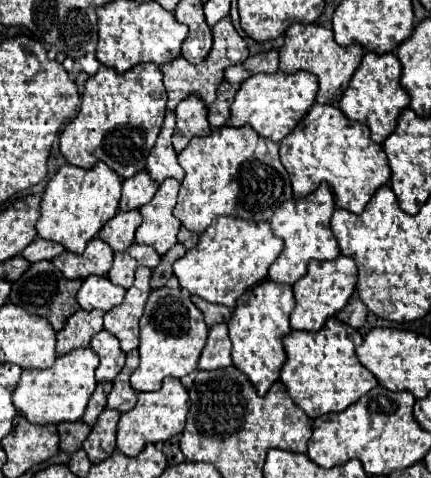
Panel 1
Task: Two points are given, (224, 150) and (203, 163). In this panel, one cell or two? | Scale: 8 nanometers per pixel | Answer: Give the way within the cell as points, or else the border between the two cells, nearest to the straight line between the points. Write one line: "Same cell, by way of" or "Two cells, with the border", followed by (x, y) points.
Same cell, by way of (214, 155)

